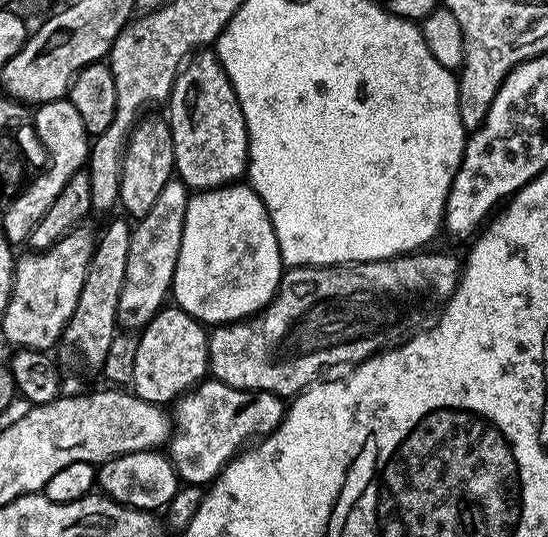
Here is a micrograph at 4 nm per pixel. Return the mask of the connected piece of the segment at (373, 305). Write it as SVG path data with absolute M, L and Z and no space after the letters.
M417 251L402 257L391 257L385 261L361 261L355 265L302 265L292 267L283 274L280 286L263 310L253 314L244 320L235 321L232 324L217 325L208 335L208 367L211 376L215 380L226 383L235 389L261 389L270 391L285 399L307 389L321 376L323 369L331 365L344 365L347 361L359 363L372 357L381 350L390 349L404 344L413 333L417 332L425 324L424 316L428 312L432 315L439 314L440 310L447 305L448 300L454 295L456 284L460 282L461 258L451 257L448 253L428 253L429 251Z

